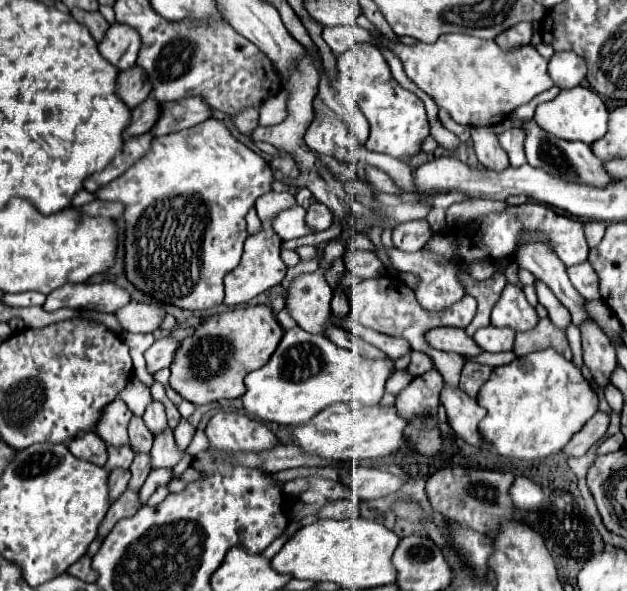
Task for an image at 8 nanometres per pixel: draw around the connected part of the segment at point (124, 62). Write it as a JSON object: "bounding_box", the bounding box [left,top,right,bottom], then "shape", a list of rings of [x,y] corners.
{"bounding_box":[98,23,140,71],"shape":[[[114,23],[106,31],[104,39],[98,43],[98,51],[120,71],[124,71],[136,63],[138,49],[140,49],[138,31],[124,23]]]}

